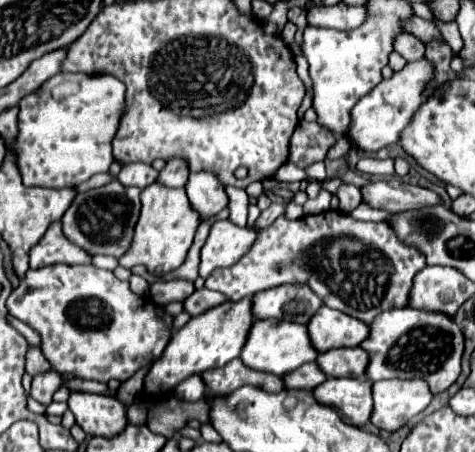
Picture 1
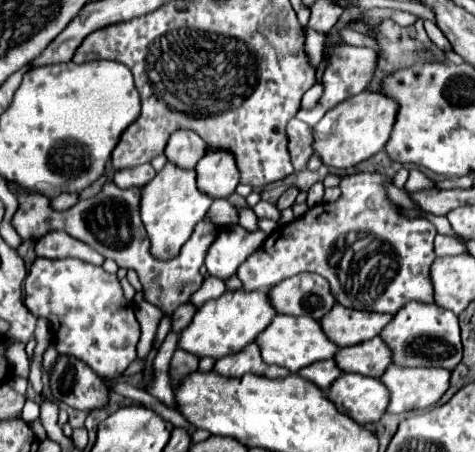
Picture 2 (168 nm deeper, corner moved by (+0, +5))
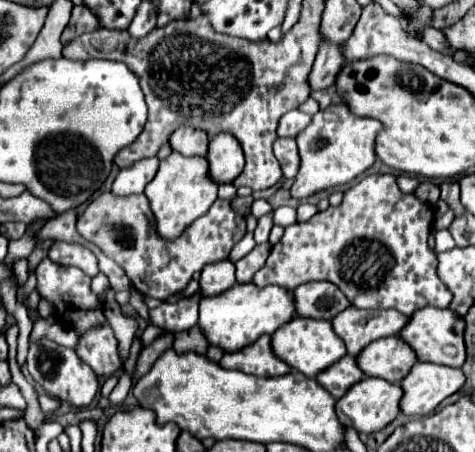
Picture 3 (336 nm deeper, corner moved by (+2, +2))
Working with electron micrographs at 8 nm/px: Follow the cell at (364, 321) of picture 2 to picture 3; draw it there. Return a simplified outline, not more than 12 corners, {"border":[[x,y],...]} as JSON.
{"border":[[398,310],[340,312],[332,324],[348,354],[396,336],[408,324]]}

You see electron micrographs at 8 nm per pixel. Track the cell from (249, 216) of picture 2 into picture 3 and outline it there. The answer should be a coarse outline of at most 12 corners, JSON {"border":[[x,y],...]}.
{"border":[[248,232],[230,252],[228,260],[238,262],[256,246]]}

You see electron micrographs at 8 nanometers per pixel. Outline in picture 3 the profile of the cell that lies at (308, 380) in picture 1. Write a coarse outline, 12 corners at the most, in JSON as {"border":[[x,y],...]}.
{"border":[[354,356],[316,378],[340,400],[364,372]]}

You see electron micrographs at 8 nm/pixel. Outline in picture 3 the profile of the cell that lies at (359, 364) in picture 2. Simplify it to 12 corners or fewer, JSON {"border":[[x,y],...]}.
{"border":[[400,336],[358,354],[366,376],[398,384],[416,362]]}

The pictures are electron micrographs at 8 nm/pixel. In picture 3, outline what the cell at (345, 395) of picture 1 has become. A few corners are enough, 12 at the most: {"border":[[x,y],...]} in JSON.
{"border":[[366,376],[342,400],[344,426],[372,434],[400,414],[402,388]]}

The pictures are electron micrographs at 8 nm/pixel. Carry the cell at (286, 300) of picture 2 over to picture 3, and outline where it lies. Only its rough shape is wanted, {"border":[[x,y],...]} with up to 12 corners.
{"border":[[332,282],[294,290],[296,314],[332,320],[350,300]]}

